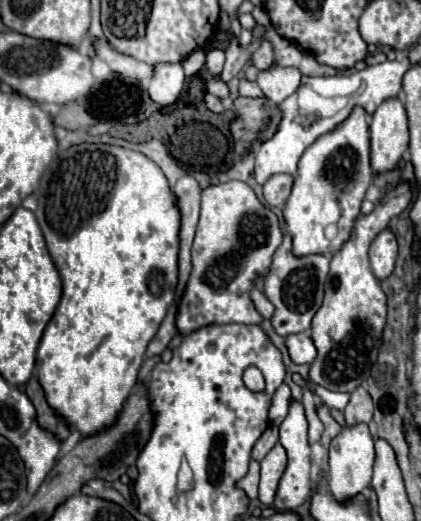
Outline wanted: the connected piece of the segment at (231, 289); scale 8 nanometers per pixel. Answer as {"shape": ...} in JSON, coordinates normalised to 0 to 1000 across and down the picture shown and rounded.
{"shape":[[[546,345],[532,353],[489,357],[480,365],[480,395],[475,395],[475,426],[466,438],[461,468],[456,468],[456,522],[447,545],[437,553],[432,576],[423,583],[418,630],[428,645],[442,645],[470,630],[499,622],[622,622],[622,607],[594,576],[594,557],[603,553],[608,530],[627,534],[641,522],[646,491],[656,476],[670,468],[670,430],[651,403],[622,392],[603,365],[570,345]]]}

